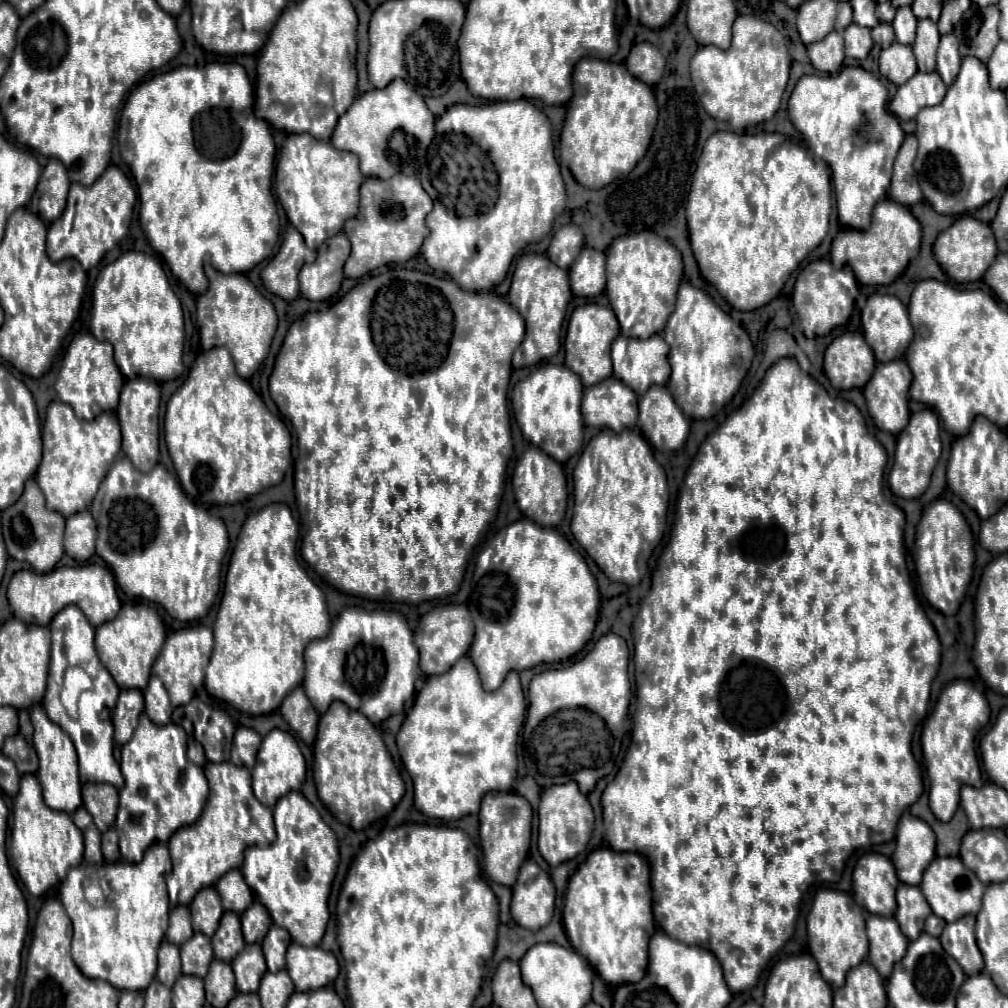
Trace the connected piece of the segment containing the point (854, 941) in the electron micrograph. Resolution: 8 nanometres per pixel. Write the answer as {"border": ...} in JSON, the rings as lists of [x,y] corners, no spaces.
{"border":[[[825,889],[819,891],[811,913],[807,915],[807,937],[809,937],[809,951],[815,957],[823,979],[839,989],[843,987],[843,979],[851,967],[857,967],[869,951],[869,941],[865,933],[865,911],[855,903],[849,893]]]}

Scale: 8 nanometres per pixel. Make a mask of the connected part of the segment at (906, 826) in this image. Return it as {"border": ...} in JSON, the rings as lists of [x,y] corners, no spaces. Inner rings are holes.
{"border":[[[905,813],[897,827],[897,849],[891,861],[897,877],[907,885],[919,885],[927,865],[935,859],[935,833],[919,817]]]}

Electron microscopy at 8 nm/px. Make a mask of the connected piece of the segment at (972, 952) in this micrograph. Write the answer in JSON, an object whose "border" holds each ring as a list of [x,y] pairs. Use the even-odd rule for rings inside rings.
{"border":[[[965,915],[955,923],[947,923],[941,935],[943,949],[963,967],[967,975],[977,975],[983,969],[983,957],[975,941],[975,917]]]}

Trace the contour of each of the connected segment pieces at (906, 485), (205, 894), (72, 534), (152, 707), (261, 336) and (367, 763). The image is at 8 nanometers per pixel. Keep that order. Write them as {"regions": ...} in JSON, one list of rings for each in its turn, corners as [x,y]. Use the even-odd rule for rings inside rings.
{"regions":[[[[925,409],[921,413],[913,413],[909,425],[897,437],[895,463],[889,473],[891,491],[897,497],[905,497],[905,499],[913,499],[913,497],[923,495],[929,481],[931,481],[931,473],[933,473],[933,467],[939,457],[941,457],[941,437],[939,437],[937,415],[931,409]]],[[[205,887],[203,891],[199,891],[199,895],[195,897],[195,903],[191,903],[189,909],[191,909],[195,931],[211,937],[217,931],[219,919],[223,915],[223,907],[217,891],[213,887]]],[[[89,511],[75,513],[65,527],[65,553],[75,561],[87,561],[95,553],[97,527]]],[[[151,675],[149,685],[145,689],[145,713],[149,715],[149,719],[153,723],[159,725],[167,725],[171,719],[171,703],[169,703],[169,695],[163,687],[163,681],[157,675]]],[[[211,265],[205,271],[209,277],[209,289],[197,299],[201,347],[203,351],[209,351],[213,347],[227,347],[235,361],[239,377],[249,379],[269,353],[277,329],[275,307],[255,289],[255,285],[245,275],[225,275]]],[[[335,701],[319,719],[313,779],[325,807],[355,831],[389,815],[405,793],[405,783],[373,723],[341,701]]]]}

